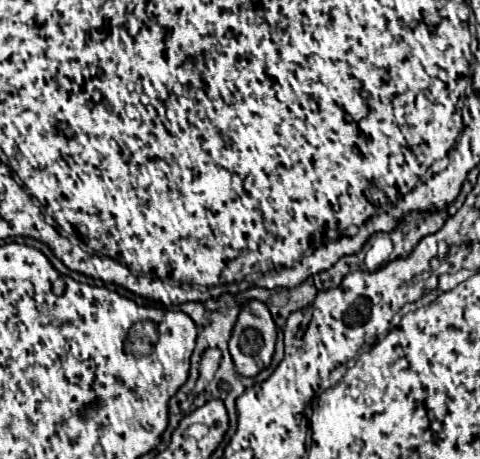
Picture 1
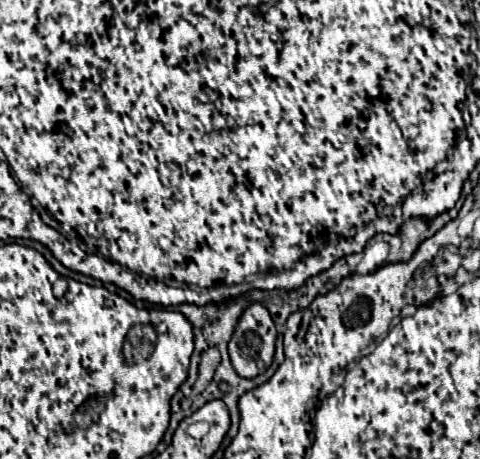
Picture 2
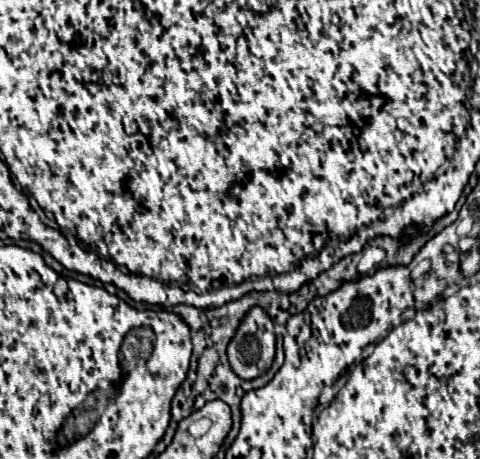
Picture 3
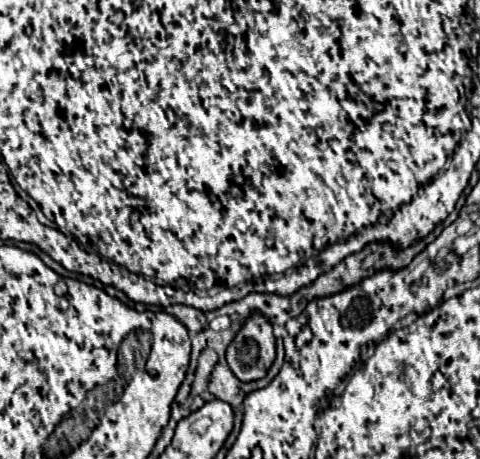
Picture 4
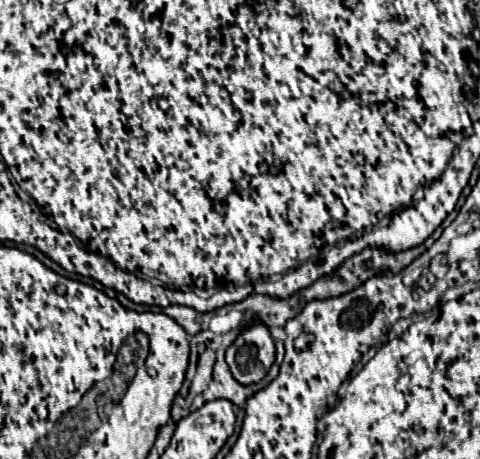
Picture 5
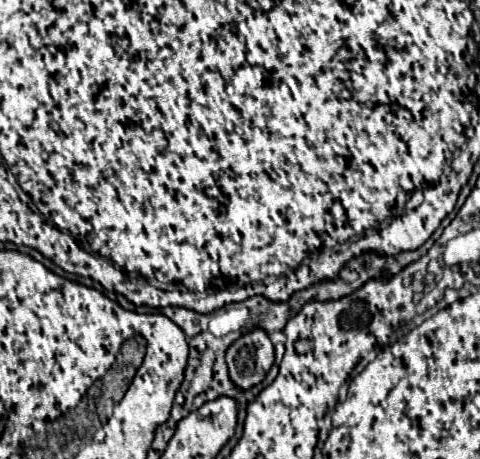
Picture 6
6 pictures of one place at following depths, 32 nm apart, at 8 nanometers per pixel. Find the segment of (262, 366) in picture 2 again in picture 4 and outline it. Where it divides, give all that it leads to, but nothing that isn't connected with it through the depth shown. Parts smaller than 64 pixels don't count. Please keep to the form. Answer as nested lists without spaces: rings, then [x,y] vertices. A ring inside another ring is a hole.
[[[254,312],[248,318],[226,350],[228,366],[242,382],[264,378],[274,362],[274,356],[276,348],[272,326],[260,312]]]

